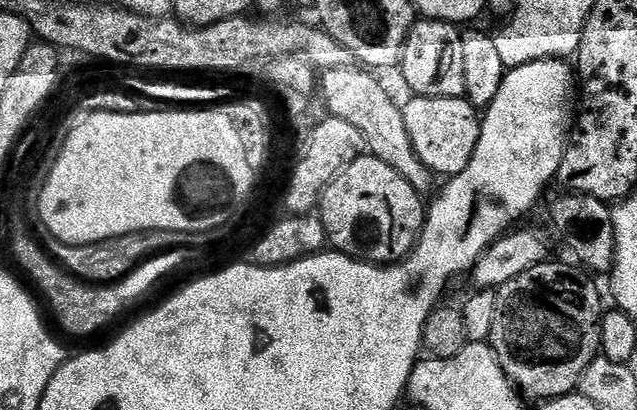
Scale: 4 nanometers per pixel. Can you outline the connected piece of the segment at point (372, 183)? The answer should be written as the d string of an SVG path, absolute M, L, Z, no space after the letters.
M361 156L324 189L318 217L326 228L328 246L360 262L400 262L416 246L424 230L426 202L397 170L382 160Z

